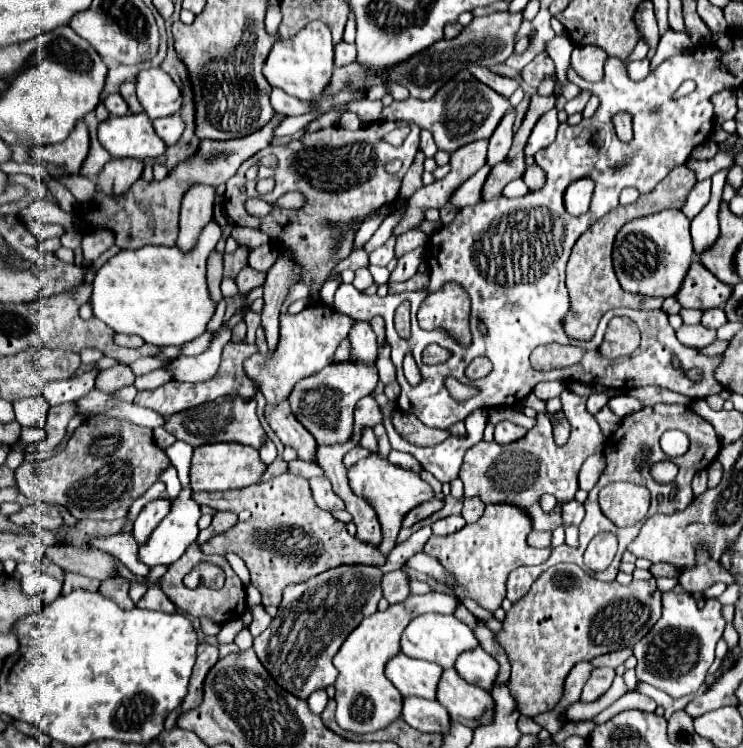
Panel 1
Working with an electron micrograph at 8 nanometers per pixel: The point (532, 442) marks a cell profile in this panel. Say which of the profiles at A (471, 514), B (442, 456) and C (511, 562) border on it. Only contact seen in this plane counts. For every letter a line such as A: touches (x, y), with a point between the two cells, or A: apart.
A: touches (475, 496)
B: touches (463, 457)
C: touches (517, 506)

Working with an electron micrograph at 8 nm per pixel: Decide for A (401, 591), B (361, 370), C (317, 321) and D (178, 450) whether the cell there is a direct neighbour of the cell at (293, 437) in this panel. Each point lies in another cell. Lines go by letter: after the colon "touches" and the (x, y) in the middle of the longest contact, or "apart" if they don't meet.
A: apart
B: touches (297, 418)
C: touches (278, 403)
D: apart

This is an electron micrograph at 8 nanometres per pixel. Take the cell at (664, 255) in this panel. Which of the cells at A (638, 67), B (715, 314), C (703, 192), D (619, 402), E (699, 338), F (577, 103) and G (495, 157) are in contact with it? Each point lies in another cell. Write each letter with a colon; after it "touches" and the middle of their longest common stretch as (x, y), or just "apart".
A: apart
B: apart
C: touches (685, 215)
D: apart
E: apart
F: apart
G: apart

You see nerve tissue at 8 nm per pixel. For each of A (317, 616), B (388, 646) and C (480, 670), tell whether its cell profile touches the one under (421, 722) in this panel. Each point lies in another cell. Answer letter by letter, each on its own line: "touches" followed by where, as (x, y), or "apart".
A: apart
B: touches (401, 707)
C: apart

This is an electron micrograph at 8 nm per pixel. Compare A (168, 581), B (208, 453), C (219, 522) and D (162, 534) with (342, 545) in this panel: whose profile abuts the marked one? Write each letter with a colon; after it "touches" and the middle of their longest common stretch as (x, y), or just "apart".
A: touches (209, 554)
B: touches (226, 490)
C: touches (219, 533)
D: touches (193, 498)

